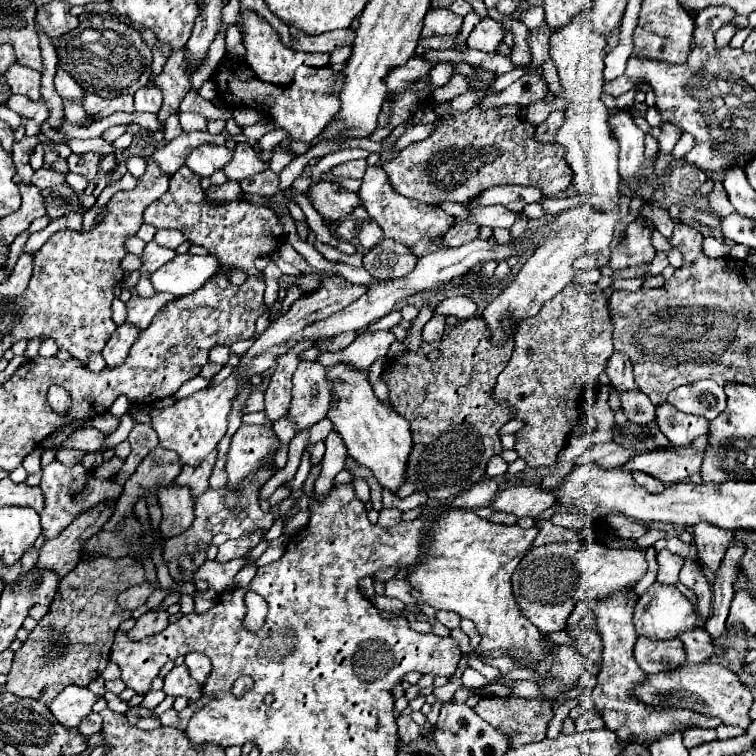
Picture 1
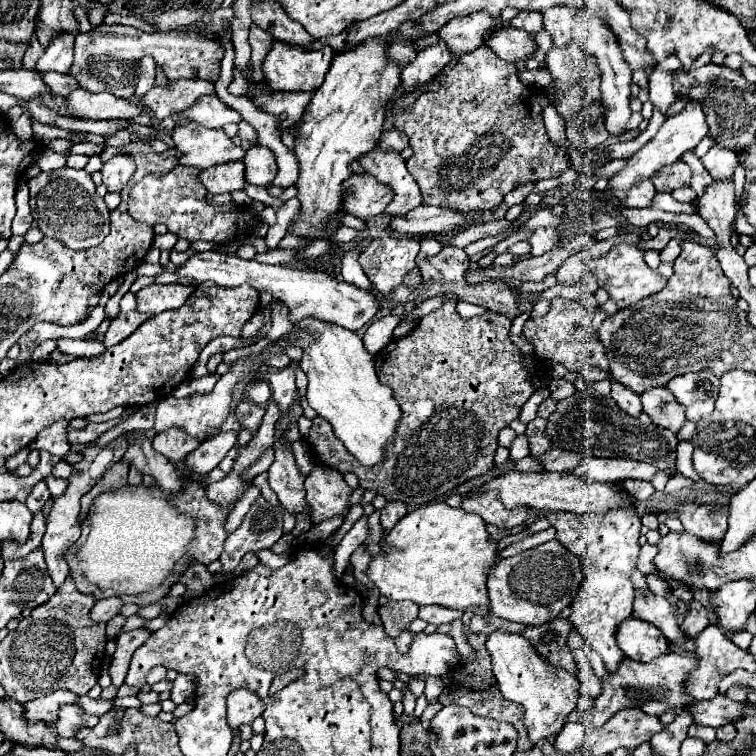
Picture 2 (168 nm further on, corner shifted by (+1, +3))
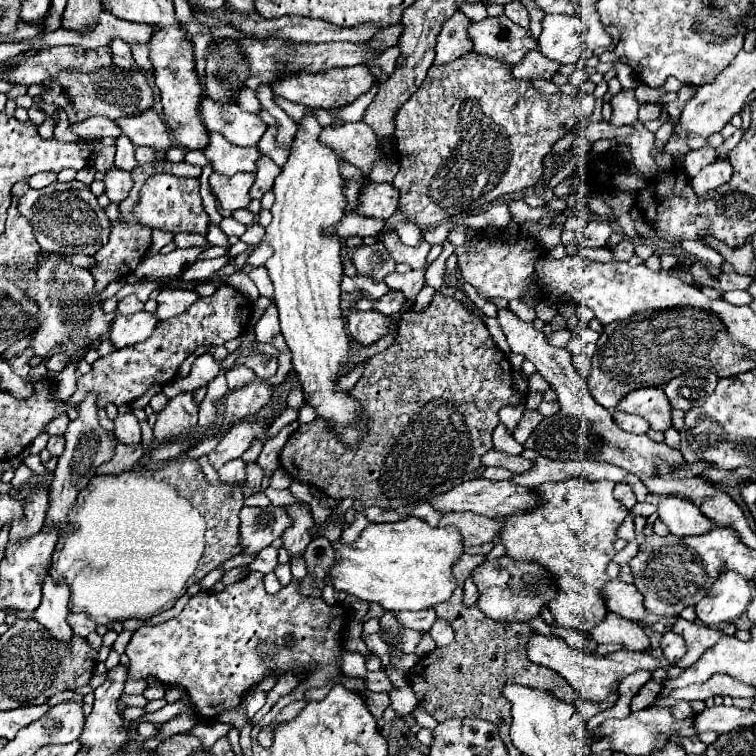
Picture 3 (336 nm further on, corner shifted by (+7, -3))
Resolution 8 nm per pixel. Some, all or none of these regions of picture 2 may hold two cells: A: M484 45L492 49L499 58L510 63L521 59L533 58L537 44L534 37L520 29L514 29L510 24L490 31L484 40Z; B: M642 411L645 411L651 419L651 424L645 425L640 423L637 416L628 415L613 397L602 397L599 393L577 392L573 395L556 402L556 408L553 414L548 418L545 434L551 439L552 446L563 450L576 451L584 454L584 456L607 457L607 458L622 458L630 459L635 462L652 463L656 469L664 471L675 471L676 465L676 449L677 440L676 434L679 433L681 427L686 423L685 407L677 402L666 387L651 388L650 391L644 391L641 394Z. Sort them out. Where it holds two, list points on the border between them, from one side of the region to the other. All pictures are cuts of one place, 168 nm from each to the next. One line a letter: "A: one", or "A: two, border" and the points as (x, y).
A: one
B: two, border (651, 422), (667, 428), (675, 434)

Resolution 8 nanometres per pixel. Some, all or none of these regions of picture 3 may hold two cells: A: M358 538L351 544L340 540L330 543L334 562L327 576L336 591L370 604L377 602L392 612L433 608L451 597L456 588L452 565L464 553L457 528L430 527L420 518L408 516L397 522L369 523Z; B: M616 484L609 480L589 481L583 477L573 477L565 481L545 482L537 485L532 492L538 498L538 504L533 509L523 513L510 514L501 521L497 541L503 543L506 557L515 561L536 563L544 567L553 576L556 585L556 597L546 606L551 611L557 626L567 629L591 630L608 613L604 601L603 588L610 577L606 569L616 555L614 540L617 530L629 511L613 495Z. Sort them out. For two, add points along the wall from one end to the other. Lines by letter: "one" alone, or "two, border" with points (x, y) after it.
A: one
B: one

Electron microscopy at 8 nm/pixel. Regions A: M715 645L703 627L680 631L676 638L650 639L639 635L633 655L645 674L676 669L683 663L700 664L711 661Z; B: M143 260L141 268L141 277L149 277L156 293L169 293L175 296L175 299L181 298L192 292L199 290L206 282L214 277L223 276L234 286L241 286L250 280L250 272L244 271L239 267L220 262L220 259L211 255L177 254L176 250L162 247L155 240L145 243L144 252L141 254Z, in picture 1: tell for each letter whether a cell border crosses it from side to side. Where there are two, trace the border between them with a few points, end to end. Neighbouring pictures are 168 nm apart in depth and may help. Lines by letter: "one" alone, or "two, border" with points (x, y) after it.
A: two, border (675, 638), (682, 645), (685, 662)
B: two, border (177, 255), (164, 263), (149, 277)

